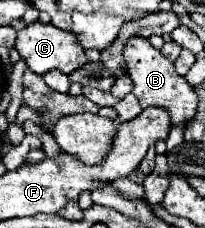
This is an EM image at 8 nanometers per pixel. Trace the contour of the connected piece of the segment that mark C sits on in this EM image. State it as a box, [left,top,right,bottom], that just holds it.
[16,23,88,75]

